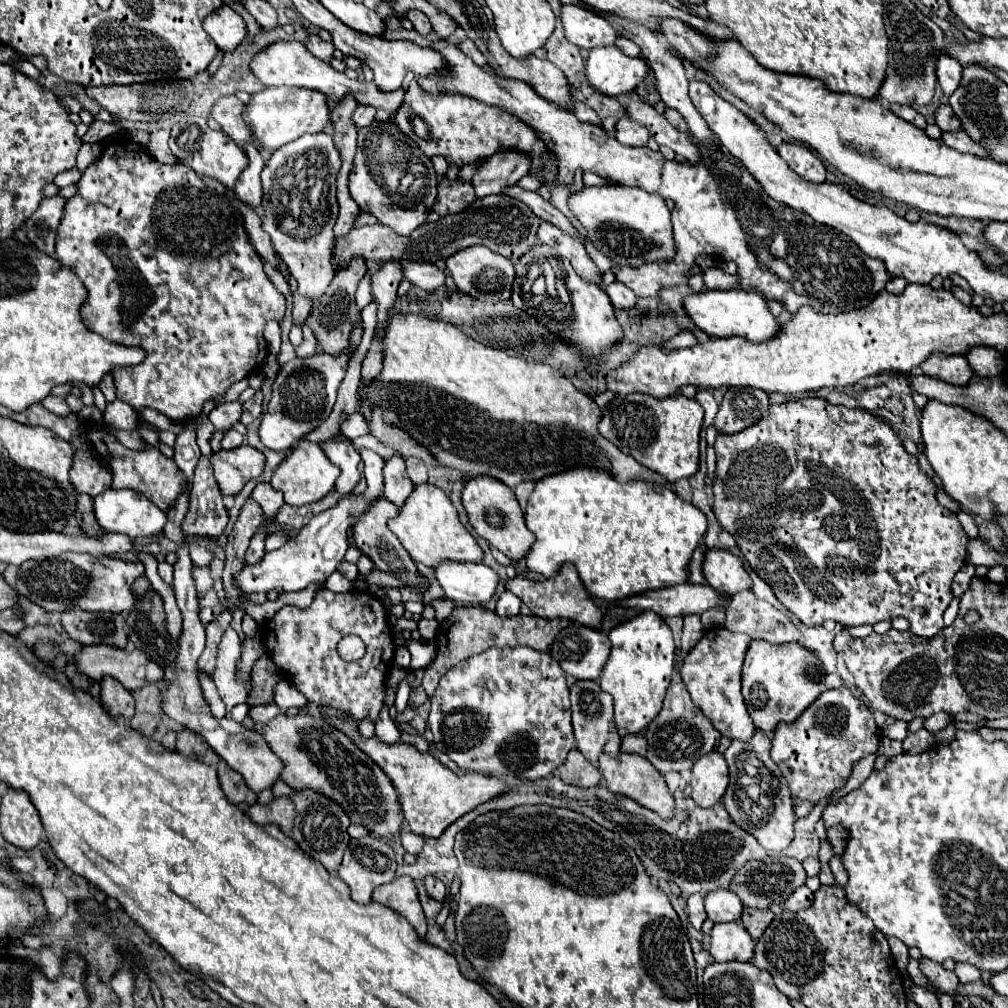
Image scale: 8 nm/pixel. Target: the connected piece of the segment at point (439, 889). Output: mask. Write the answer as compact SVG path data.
M427 876L427 878L425 878L425 888L427 888L429 896L431 896L433 900L437 900L437 902L443 902L445 896L447 896L445 884L443 884L439 878L435 878L435 876Z

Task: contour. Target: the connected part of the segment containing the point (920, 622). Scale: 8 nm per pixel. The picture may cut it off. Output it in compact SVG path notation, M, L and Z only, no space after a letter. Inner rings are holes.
M803 398L803 400L773 404L767 418L759 420L757 424L749 426L743 432L717 436L715 452L717 452L717 474L713 482L713 494L715 494L713 512L717 520L721 522L723 530L727 530L735 538L737 546L741 548L743 556L753 566L753 570L773 588L775 596L803 624L821 626L825 620L835 620L843 626L861 626L861 624L877 624L881 620L893 620L895 616L905 616L915 636L931 638L939 634L939 630L943 628L943 612L953 600L951 594L953 576L967 562L969 536L959 524L957 514L949 512L937 502L935 498L937 488L933 480L921 472L917 460L911 454L907 454L901 438L897 436L897 432L893 432L893 428L885 420L875 418L863 408L833 406L821 398ZM851 562L857 562L859 566L865 568L851 568Z

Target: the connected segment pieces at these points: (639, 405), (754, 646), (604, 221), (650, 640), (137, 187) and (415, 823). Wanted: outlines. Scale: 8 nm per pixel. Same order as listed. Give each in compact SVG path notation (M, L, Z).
M627 394L615 396L611 404L603 410L603 418L599 424L599 432L611 440L617 448L633 456L639 464L647 466L649 470L661 474L665 480L675 482L679 478L691 478L699 470L699 430L703 424L703 408L697 400L685 396L671 396L671 398L653 398L645 394Z
M753 640L743 664L743 698L755 726L771 734L779 722L795 722L827 690L821 662L801 644L769 644Z
M585 186L581 192L573 192L569 208L579 218L593 244L619 266L639 268L675 256L671 212L661 196L651 196L643 192L643 188Z
M645 610L643 614L615 626L609 632L611 654L603 666L597 682L605 692L613 696L615 702L615 726L619 736L643 732L651 720L659 714L663 698L673 674L675 662L675 642L671 628L655 612Z
M119 140L109 144L103 150L103 156L93 162L85 172L83 178L77 182L77 194L67 200L63 220L59 224L57 234L57 260L71 268L85 284L89 296L83 306L83 318L89 326L89 330L99 332L107 340L115 340L119 344L127 346L141 346L149 354L139 366L127 366L113 370L113 380L117 386L117 400L127 402L137 414L141 414L143 408L153 408L161 414L165 414L169 420L185 420L191 416L199 416L203 412L203 404L209 398L223 396L227 388L233 382L239 382L249 372L253 372L267 356L267 342L263 338L263 326L269 320L283 320L285 314L285 296L273 286L273 282L267 278L263 270L263 262L259 254L249 244L247 232L243 228L243 218L237 216L237 210L233 208L231 200L225 194L219 194L211 190L203 178L199 178L187 164L163 164L155 160L149 150L131 144L127 140Z
M333 718L331 724L339 730L343 730L347 736L351 736L355 740L355 744L387 774L391 784L395 784L395 790L397 790L397 796L401 802L401 812L413 834L439 838L447 830L447 826L453 824L455 820L459 820L463 814L475 810L477 806L481 806L497 796L503 796L509 790L509 782L501 780L501 778L493 778L493 776L485 776L485 774L477 774L477 772L457 776L447 766L443 766L437 758L433 758L431 754L419 752L411 744L399 742L399 744L387 746L387 744L379 742L377 738L363 740L357 732L357 722L353 722L349 718Z

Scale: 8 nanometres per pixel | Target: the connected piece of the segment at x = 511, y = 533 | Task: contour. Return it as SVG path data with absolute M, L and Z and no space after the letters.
M475 476L467 480L463 488L463 506L473 530L513 562L525 558L525 554L531 550L535 534L525 526L525 516L515 500L513 490L505 484L499 484L499 480L491 480L491 476Z

